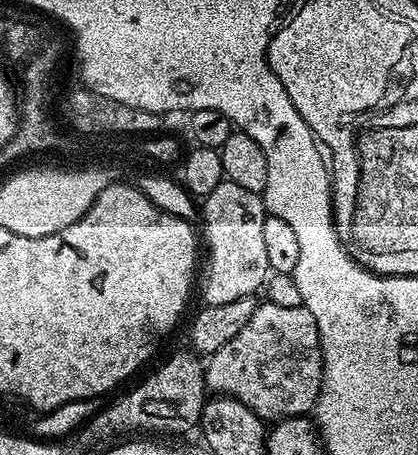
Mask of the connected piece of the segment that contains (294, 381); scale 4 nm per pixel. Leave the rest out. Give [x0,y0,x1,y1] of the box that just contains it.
[204,300,323,423]

